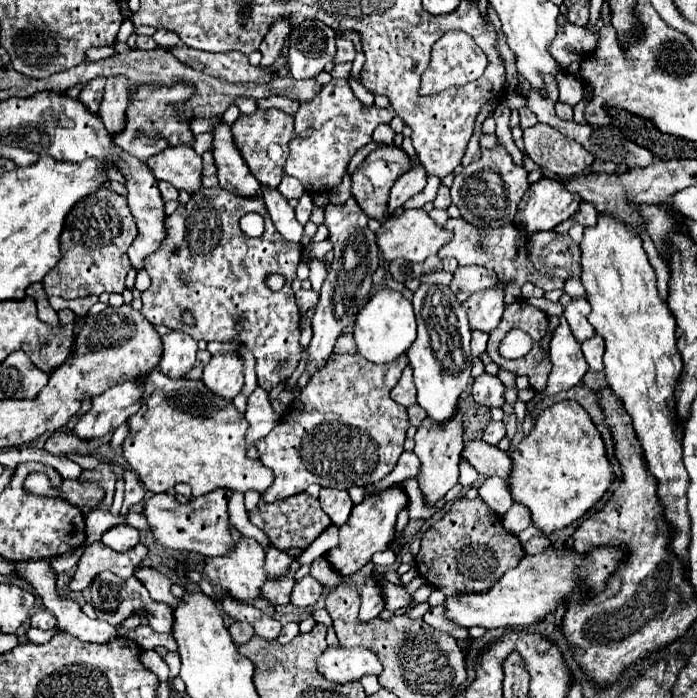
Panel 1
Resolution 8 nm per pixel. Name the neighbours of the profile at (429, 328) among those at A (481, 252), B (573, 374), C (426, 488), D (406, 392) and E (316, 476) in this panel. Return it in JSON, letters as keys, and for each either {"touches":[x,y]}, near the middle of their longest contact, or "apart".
{"A":"apart","B":"apart","C":{"touches":[443,422]},"D":{"touches":[413,382]},"E":{"touches":[408,358]}}

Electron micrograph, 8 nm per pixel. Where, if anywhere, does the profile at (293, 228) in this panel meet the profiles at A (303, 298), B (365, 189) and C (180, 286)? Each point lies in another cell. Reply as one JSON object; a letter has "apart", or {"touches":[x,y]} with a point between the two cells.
{"A":"apart","B":"apart","C":{"touches":[275,226]}}

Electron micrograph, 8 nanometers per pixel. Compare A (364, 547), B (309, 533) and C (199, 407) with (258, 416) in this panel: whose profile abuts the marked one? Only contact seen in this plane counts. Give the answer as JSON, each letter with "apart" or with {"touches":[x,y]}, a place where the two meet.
{"A":"apart","B":"apart","C":{"touches":[244,443]}}

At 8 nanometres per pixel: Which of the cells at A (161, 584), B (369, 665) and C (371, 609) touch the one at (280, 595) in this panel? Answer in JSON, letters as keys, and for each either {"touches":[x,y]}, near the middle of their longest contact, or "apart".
{"A":"apart","B":"apart","C":"apart"}

